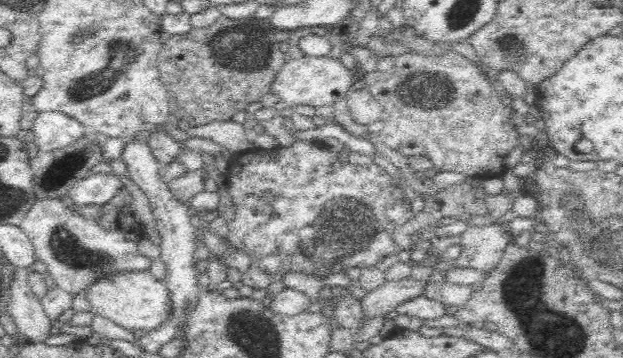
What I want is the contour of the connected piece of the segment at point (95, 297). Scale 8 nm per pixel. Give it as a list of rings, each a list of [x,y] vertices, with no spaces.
[[[148,270],[118,273],[108,279],[102,279],[88,287],[86,298],[90,302],[92,312],[110,318],[131,332],[135,329],[144,331],[160,329],[174,311],[174,300],[172,292],[168,290],[168,284],[152,276]]]

